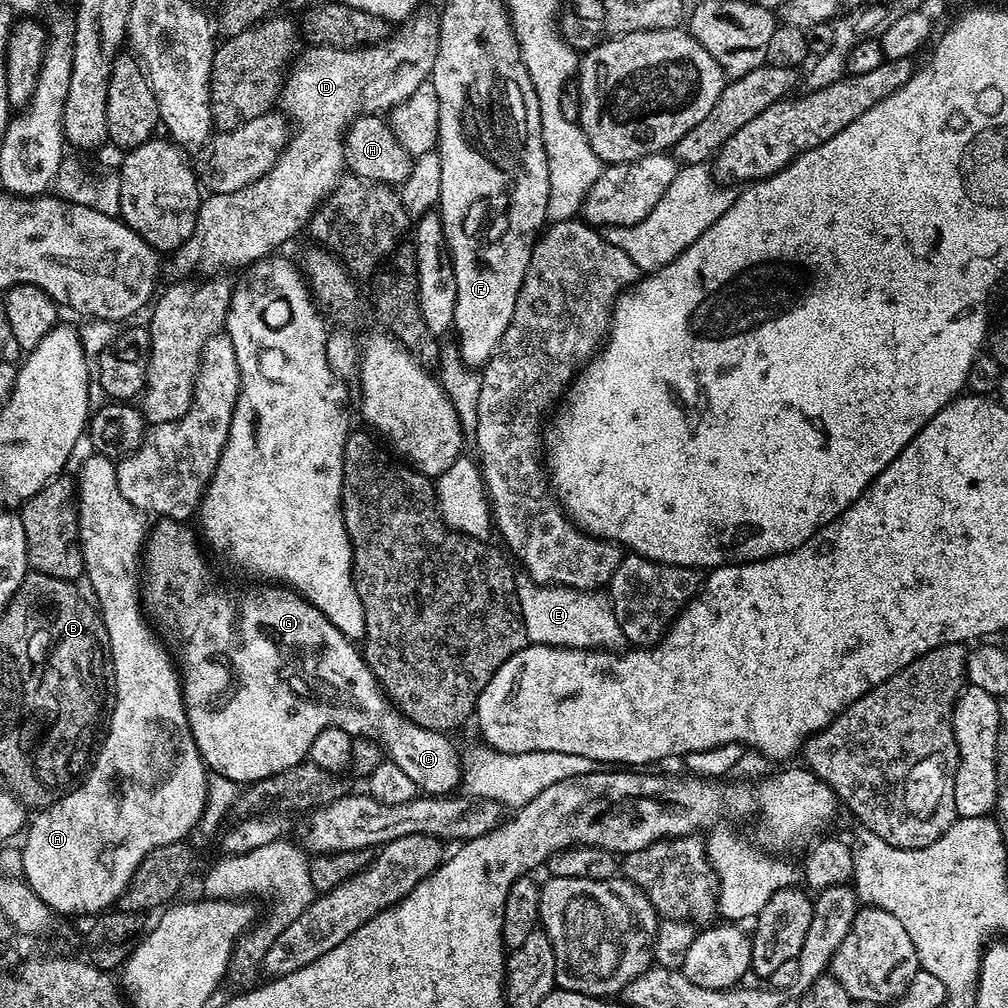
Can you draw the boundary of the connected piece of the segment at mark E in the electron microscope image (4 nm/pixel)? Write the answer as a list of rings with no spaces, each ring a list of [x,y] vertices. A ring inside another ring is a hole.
[[[568,590],[552,592],[539,591],[534,595],[532,604],[532,620],[530,616],[530,640],[534,644],[551,644],[554,648],[587,648],[589,650],[620,650],[625,647],[626,641],[622,628],[618,626],[618,618],[612,608],[612,601],[604,595],[600,602],[568,594]]]

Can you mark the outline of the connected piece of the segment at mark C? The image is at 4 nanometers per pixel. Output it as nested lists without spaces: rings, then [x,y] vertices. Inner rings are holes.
[[[396,710],[384,711],[384,718],[380,720],[382,744],[388,747],[387,754],[390,760],[396,763],[414,782],[421,793],[432,797],[447,797],[455,793],[456,787],[462,784],[462,768],[460,772],[460,760],[456,757],[456,748],[447,739],[445,733],[435,732],[429,728],[420,728],[413,724],[407,716]]]

